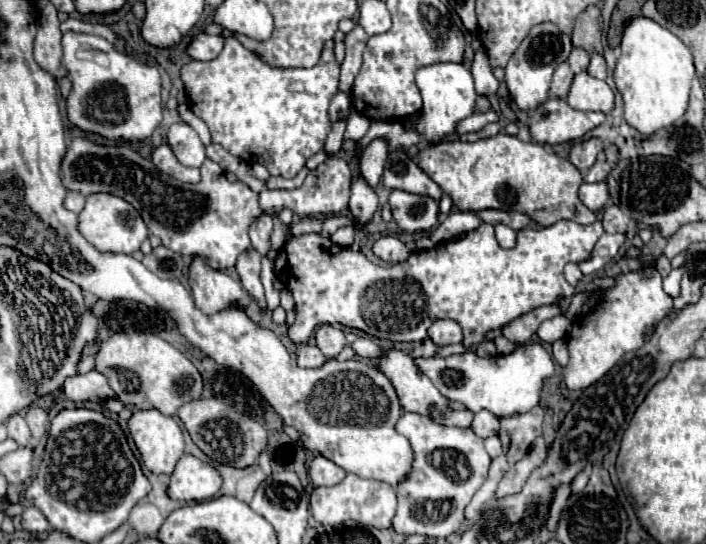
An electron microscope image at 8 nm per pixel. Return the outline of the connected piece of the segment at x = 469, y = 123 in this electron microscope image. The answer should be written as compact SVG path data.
M486 111L486 113L474 113L474 115L470 115L470 117L466 117L466 119L462 119L462 121L458 121L458 125L456 125L456 129L454 129L454 133L450 133L450 135L446 135L444 139L450 139L450 141L454 141L454 139L458 139L462 133L468 133L468 131L480 131L486 123L492 123L498 121L498 115L496 115L496 111Z

